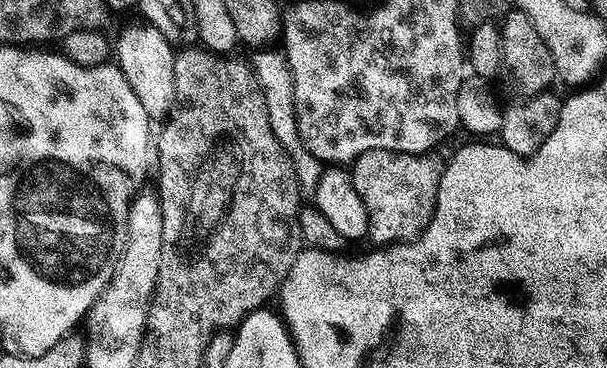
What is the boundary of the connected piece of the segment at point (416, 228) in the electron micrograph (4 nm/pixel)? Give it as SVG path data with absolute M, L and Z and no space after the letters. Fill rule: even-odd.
M373 145L353 160L353 188L355 193L359 193L359 201L363 201L368 222L370 219L373 223L381 223L377 227L379 234L389 234L393 241L413 241L425 230L432 206L436 203L437 186L443 170L442 160L437 160L435 155L416 155L389 145Z

